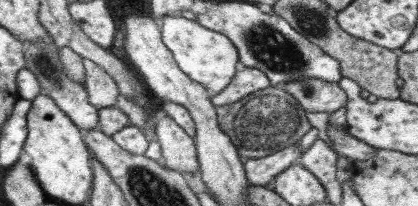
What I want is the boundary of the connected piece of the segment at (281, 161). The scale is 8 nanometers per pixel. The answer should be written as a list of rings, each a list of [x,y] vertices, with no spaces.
[[[296,141],[291,146],[276,150],[265,157],[247,159],[245,162],[245,174],[248,176],[249,185],[270,185],[278,174],[281,174],[300,157],[301,150],[298,148]]]

